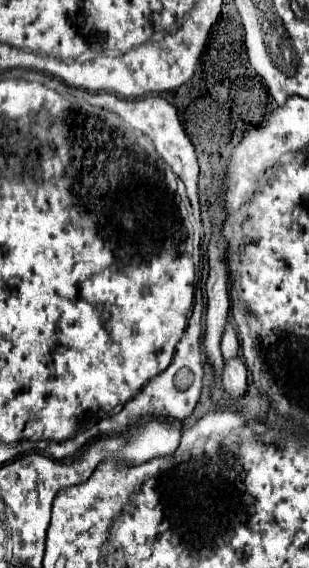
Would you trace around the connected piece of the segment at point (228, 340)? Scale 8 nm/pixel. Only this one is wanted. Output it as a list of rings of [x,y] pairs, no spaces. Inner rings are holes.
[[[226,322],[226,328],[224,328],[224,334],[222,334],[222,354],[224,358],[232,358],[232,356],[238,356],[238,336],[236,336],[236,330],[230,322]]]

